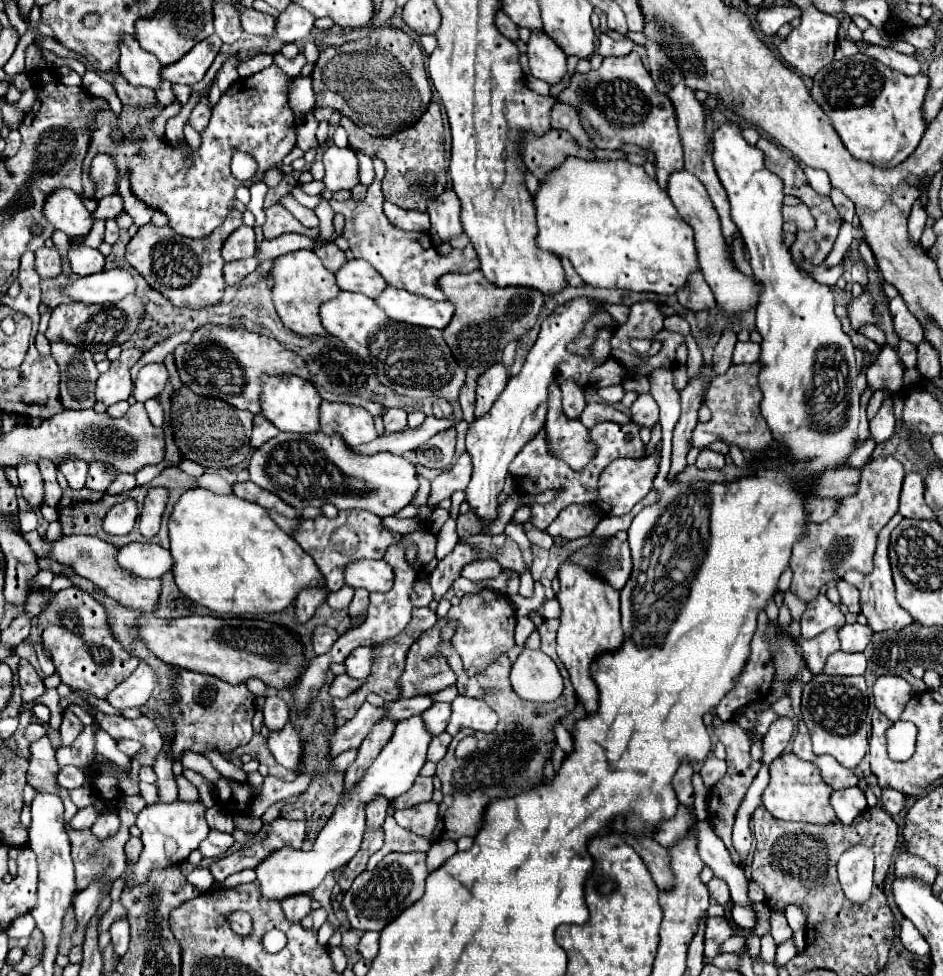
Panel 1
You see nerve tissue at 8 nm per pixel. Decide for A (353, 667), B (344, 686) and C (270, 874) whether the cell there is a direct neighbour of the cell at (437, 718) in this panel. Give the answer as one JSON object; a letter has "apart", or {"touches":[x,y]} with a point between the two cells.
{"A":"apart","B":"apart","C":{"touches":[426,726]}}

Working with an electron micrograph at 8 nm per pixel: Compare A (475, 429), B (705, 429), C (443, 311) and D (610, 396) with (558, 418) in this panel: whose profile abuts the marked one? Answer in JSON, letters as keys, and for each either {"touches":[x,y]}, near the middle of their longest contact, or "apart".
{"A":{"touches":[547,400]},"B":"apart","C":"apart","D":"apart"}

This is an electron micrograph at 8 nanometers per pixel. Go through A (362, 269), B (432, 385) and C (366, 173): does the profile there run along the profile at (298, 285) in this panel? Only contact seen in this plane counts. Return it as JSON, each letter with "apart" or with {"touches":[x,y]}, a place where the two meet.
{"A":{"touches":[336,282]},"B":{"touches":[320,316]},"C":"apart"}

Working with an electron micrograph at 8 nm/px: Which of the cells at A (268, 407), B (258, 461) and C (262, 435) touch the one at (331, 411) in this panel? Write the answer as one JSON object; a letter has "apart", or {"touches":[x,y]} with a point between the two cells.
{"A":{"touches":[318,416]},"B":{"touches":[339,436]},"C":"apart"}

